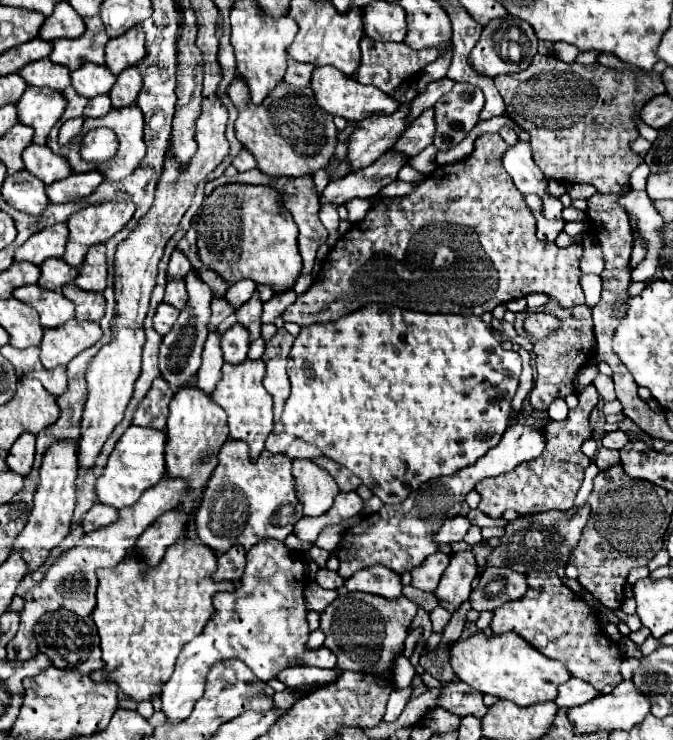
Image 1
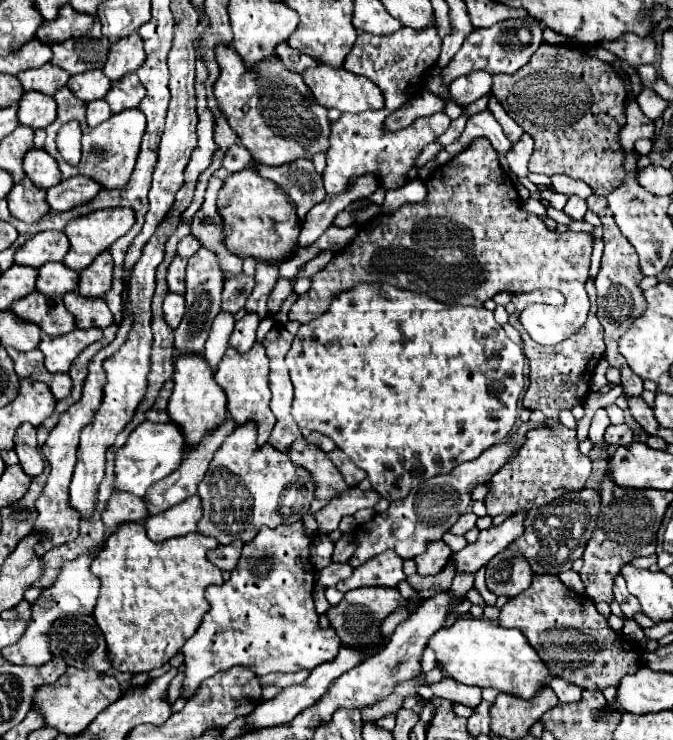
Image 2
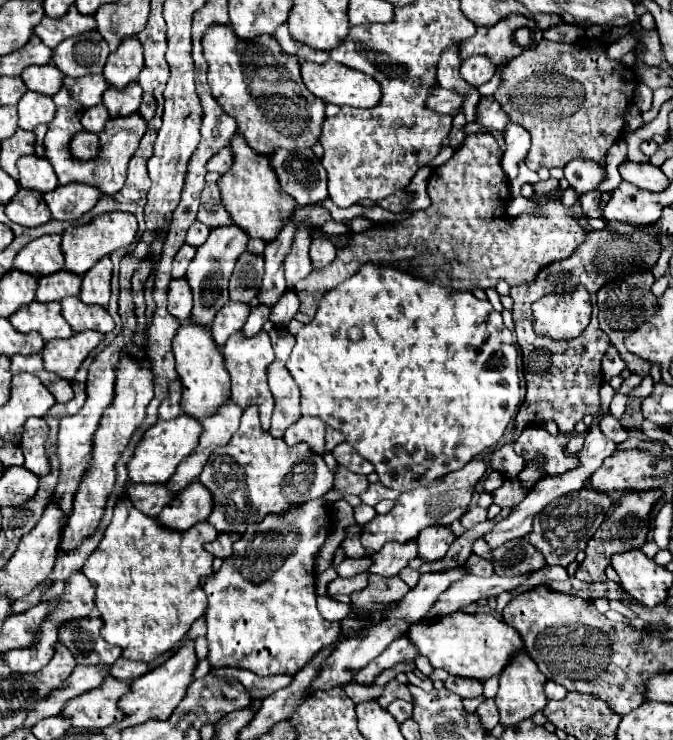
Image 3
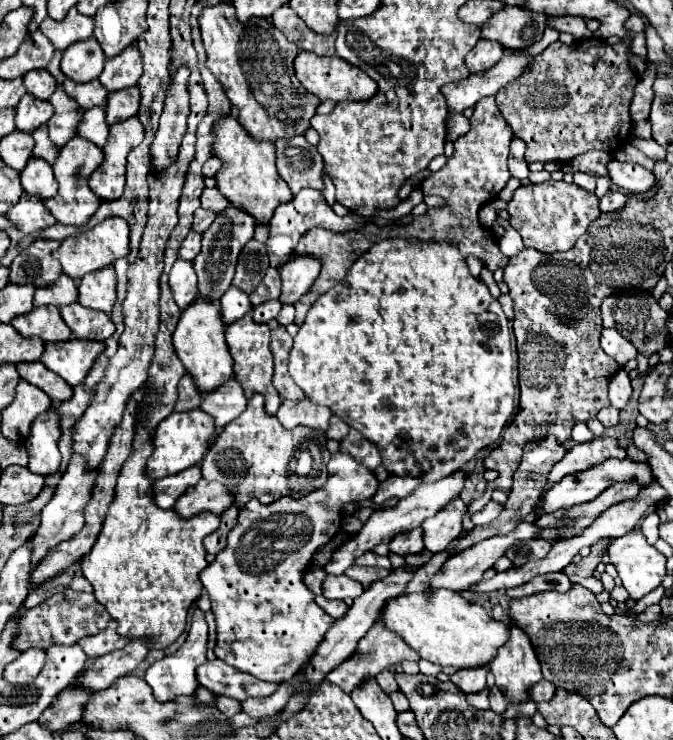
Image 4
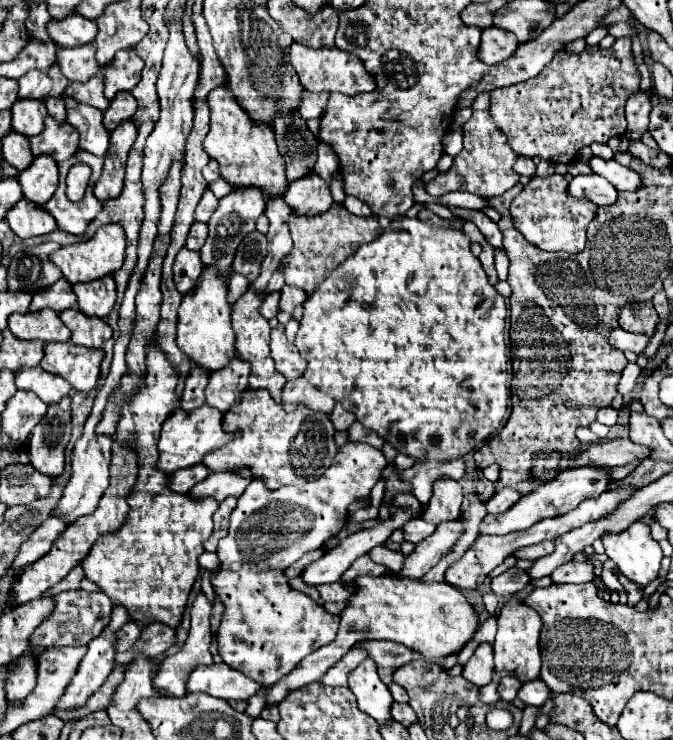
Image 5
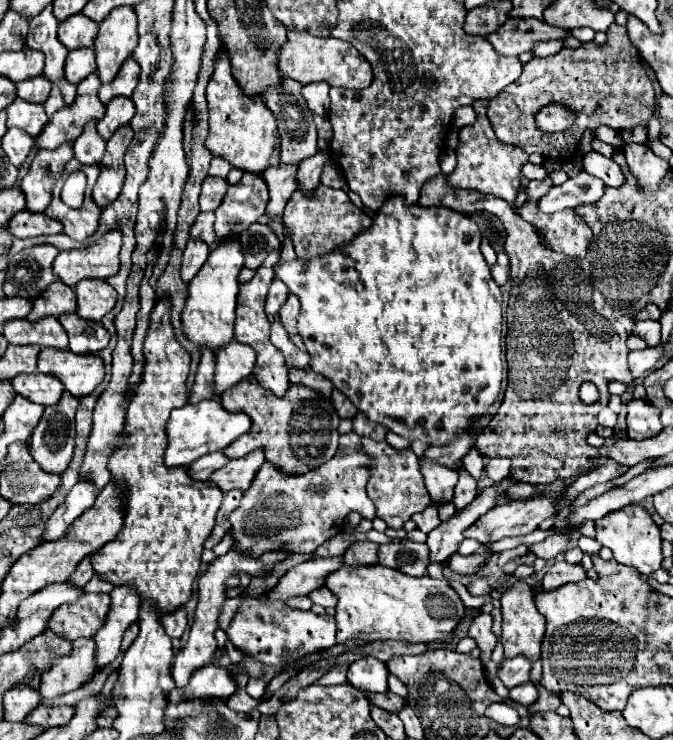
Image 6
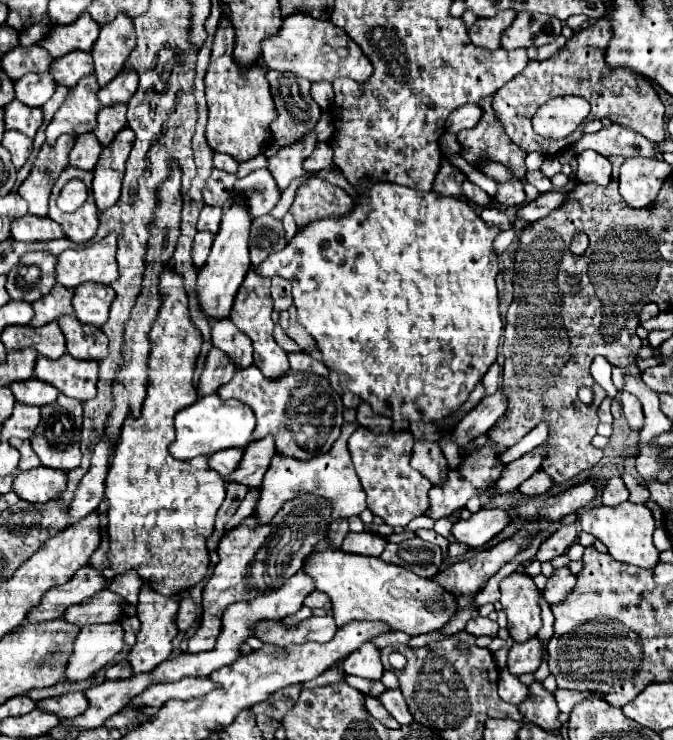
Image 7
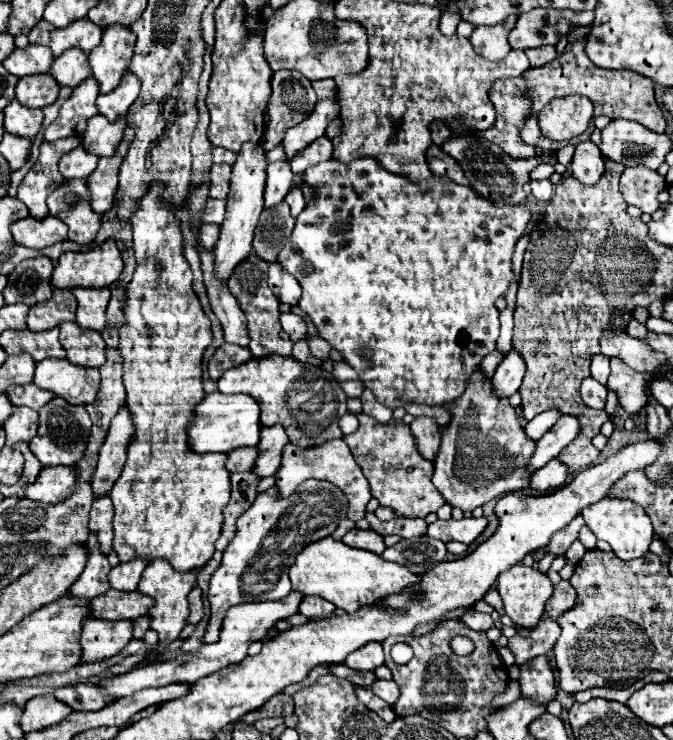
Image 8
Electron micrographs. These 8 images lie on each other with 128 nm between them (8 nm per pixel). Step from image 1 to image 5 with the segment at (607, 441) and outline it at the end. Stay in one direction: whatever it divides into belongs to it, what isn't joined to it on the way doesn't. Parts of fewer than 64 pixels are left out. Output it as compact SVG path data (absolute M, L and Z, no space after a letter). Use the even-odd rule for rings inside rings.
M612 406L600 409L598 412L598 422L606 426L614 426L617 423L618 410L612 408Z

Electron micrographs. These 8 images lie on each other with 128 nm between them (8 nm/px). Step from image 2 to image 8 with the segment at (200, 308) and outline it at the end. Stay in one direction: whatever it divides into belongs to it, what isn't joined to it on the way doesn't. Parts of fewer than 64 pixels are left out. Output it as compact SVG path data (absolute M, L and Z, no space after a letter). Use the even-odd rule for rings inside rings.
M274 162L266 168L266 186L264 186L264 208L280 204L290 188L294 174L286 162Z

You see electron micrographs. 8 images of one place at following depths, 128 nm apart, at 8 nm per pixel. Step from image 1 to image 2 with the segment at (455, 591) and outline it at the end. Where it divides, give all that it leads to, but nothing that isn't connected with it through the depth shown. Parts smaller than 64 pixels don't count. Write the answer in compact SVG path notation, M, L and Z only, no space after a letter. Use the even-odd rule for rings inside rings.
M516 512L504 524L482 530L474 544L468 544L460 552L454 552L452 562L456 574L474 574L480 566L488 564L492 556L502 552L514 538L518 538L524 532L524 516L526 512Z

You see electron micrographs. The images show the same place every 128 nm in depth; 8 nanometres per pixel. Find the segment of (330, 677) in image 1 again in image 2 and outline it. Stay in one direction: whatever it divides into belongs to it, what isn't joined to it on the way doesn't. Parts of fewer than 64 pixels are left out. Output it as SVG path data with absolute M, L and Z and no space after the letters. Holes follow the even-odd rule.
M296 672L296 674L268 674L258 678L260 684L274 684L278 688L286 688L292 684L302 684L306 678L310 676L310 672Z

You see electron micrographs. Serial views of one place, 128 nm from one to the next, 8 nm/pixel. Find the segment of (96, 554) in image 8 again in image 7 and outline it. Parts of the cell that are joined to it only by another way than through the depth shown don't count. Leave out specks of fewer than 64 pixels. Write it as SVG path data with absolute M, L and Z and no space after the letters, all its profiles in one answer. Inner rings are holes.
M84 566L80 568L80 572L76 572L76 576L72 576L68 584L50 588L44 594L44 600L40 600L40 604L28 612L28 622L56 620L68 606L80 604L80 600L94 596L96 592L104 590L104 586L106 580L102 578L102 574L96 572L92 566Z

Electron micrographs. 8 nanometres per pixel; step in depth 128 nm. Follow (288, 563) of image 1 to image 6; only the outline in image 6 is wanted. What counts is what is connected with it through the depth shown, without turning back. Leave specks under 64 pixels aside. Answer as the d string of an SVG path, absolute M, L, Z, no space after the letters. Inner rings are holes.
M354 432L340 436L339 447L332 460L302 476L284 476L276 466L264 462L258 474L254 476L252 486L244 492L240 508L236 508L236 512L232 512L230 516L232 524L230 536L234 548L244 548L248 556L262 556L266 552L278 552L278 550L312 554L320 544L342 532L344 518L350 512L360 512L362 518L374 520L376 508L372 506L372 500L368 500L366 484L368 484L368 456L364 456L364 450L360 448L360 436L356 436ZM254 596L242 600L226 634L228 640L238 650L242 650L244 656L252 656L256 658L256 662L264 664L264 676L260 676L258 680L250 680L246 686L246 692L252 698L258 698L264 694L268 682L280 674L280 668L284 668L284 664L334 646L336 620L328 614L314 614L312 610L290 608L286 602L270 602L266 596Z

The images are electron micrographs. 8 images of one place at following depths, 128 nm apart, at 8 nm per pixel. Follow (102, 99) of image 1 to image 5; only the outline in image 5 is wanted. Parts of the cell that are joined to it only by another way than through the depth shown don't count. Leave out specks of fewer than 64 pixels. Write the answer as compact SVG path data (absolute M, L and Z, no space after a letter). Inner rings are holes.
M66 98L66 110L68 110L68 122L76 126L80 134L80 148L88 150L96 156L104 156L108 150L110 134L102 124L102 112L76 102L74 98Z

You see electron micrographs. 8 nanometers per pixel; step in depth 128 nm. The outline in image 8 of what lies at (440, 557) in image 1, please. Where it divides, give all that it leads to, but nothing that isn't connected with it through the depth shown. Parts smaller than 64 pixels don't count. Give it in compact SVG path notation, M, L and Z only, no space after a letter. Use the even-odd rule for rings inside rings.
M418 416L412 424L412 434L416 440L416 448L420 452L420 456L424 456L426 460L434 462L436 452L440 450L440 432L436 428L436 422L432 418L426 416Z

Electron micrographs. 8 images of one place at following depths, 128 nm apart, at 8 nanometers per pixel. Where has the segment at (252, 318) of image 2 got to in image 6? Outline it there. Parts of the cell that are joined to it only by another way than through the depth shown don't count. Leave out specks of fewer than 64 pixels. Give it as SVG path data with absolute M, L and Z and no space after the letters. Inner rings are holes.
M274 280L270 284L270 290L268 290L268 298L266 298L266 314L276 314L282 304L286 302L288 298L288 286L282 282L282 280Z

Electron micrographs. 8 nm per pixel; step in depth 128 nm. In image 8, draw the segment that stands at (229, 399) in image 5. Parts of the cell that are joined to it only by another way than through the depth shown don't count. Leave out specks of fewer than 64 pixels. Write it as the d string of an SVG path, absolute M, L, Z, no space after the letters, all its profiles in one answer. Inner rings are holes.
M202 250L200 260L202 260L202 270L204 270L204 284L210 296L210 306L222 324L224 340L230 344L248 346L250 340L246 332L244 312L238 308L238 302L234 300L230 290L212 274L212 252Z

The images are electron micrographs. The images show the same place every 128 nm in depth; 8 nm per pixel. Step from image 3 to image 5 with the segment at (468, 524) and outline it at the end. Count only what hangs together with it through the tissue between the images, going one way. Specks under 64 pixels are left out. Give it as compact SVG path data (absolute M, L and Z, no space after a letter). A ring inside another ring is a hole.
M500 488L488 502L486 502L486 512L492 516L504 514L508 508L512 508L512 504L516 504L520 500L520 494L512 488Z

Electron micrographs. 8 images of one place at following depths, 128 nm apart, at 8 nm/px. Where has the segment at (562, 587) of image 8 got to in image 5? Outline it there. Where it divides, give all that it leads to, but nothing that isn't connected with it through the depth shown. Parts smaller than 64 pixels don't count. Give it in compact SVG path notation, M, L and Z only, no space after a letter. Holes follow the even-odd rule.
M572 560L570 564L564 564L552 572L552 580L556 584L560 582L592 582L594 580L594 564L592 562L576 562Z

